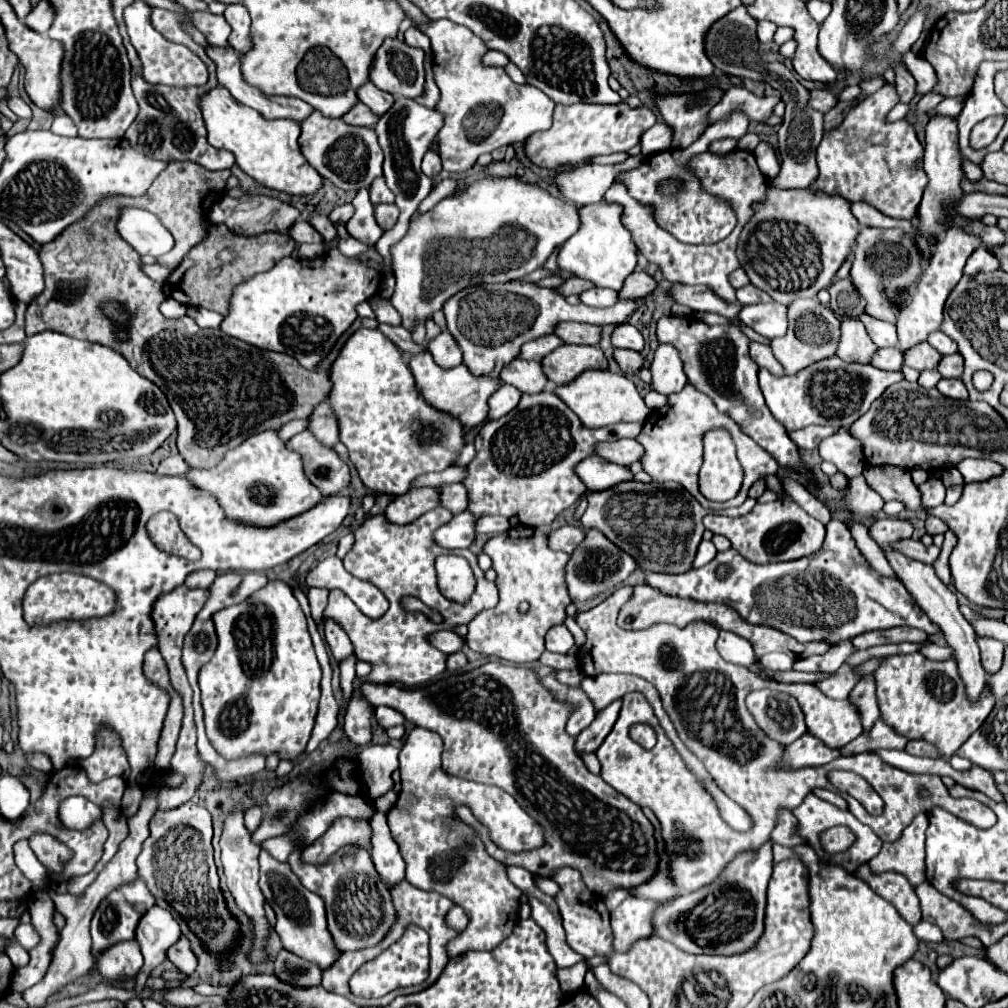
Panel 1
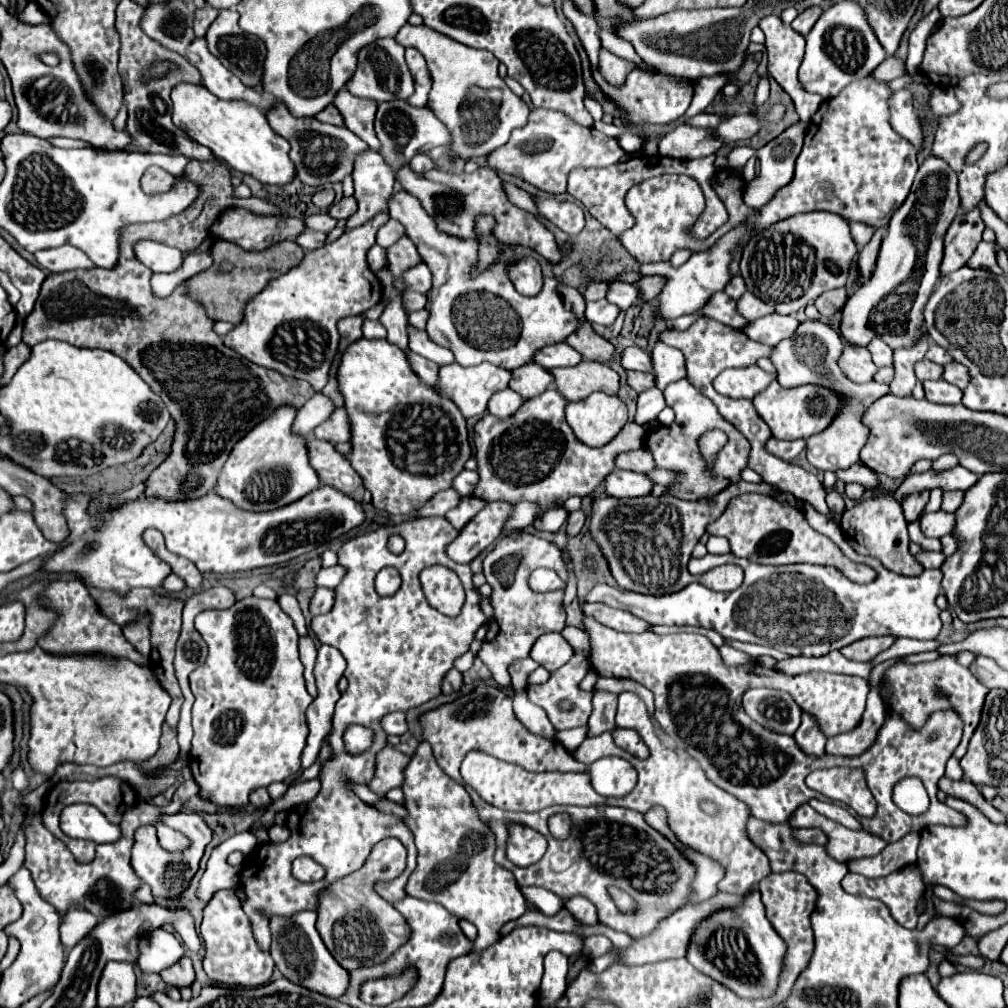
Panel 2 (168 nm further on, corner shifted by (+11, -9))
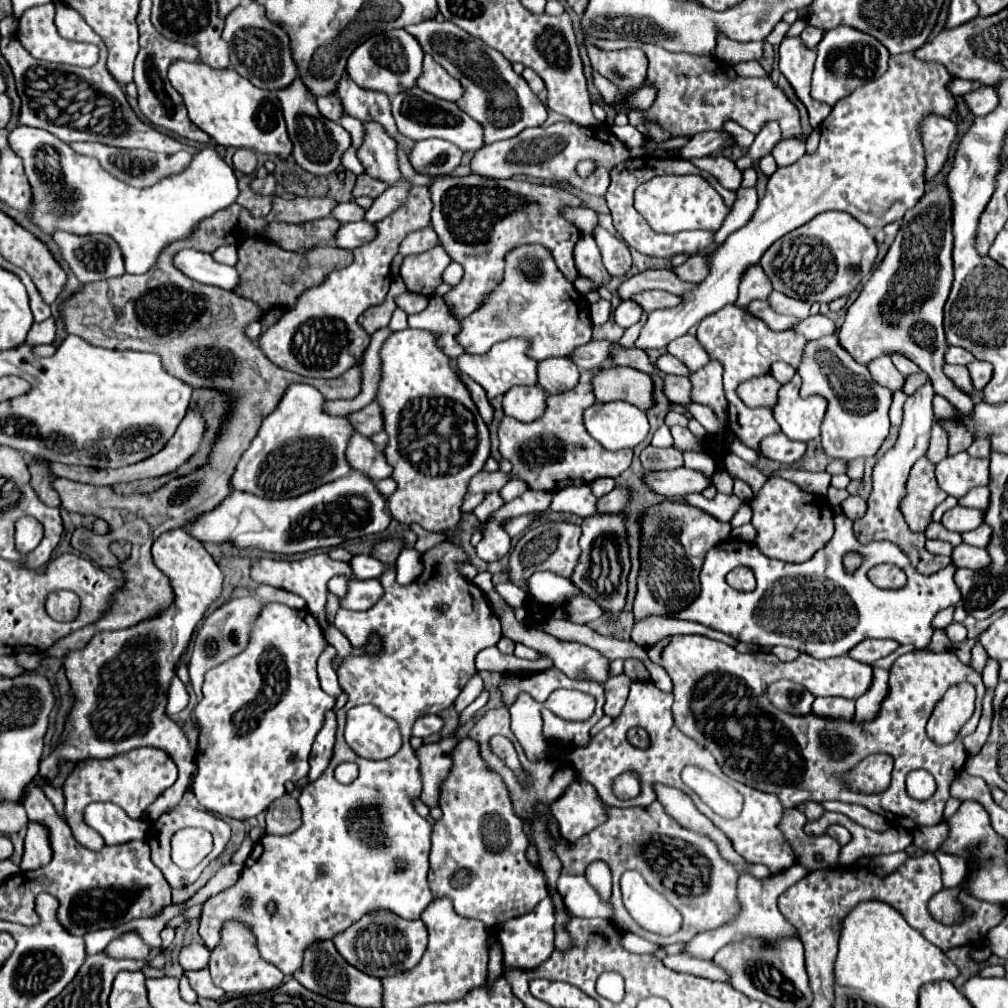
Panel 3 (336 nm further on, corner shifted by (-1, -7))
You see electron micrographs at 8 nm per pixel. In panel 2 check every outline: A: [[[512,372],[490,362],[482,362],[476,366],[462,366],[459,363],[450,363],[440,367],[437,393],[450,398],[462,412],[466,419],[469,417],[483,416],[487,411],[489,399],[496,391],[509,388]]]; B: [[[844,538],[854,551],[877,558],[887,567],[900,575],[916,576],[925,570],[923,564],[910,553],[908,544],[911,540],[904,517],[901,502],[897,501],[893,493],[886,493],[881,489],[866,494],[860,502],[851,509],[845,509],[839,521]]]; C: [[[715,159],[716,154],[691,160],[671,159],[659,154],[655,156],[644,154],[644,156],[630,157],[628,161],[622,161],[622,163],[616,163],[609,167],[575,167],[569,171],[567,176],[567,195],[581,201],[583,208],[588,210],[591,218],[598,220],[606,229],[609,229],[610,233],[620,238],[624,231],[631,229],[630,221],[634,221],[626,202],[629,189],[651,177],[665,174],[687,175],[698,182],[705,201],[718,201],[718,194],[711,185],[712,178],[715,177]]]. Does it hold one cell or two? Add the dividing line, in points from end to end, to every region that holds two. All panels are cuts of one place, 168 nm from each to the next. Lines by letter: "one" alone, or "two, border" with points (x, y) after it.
A: one
B: one
C: one

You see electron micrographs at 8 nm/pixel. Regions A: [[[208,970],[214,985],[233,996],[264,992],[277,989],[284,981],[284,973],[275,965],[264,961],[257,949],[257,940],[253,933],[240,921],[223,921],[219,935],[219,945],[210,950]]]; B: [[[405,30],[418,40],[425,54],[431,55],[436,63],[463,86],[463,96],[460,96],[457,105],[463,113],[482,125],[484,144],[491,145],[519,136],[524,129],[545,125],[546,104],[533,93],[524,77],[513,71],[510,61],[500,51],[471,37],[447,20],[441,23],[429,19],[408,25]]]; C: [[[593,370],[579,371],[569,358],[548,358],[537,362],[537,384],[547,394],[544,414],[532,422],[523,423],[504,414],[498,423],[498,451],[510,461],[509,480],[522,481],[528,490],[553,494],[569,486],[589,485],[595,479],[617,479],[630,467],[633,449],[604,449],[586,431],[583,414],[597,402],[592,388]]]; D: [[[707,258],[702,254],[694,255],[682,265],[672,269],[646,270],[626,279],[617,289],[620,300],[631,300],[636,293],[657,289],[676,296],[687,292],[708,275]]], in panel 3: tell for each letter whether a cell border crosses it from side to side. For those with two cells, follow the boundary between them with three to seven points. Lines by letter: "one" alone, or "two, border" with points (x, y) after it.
A: one
B: one
C: two, border (580, 371), (577, 382), (573, 387), (563, 392), (547, 394)
D: two, border (670, 270), (681, 280), (692, 284)

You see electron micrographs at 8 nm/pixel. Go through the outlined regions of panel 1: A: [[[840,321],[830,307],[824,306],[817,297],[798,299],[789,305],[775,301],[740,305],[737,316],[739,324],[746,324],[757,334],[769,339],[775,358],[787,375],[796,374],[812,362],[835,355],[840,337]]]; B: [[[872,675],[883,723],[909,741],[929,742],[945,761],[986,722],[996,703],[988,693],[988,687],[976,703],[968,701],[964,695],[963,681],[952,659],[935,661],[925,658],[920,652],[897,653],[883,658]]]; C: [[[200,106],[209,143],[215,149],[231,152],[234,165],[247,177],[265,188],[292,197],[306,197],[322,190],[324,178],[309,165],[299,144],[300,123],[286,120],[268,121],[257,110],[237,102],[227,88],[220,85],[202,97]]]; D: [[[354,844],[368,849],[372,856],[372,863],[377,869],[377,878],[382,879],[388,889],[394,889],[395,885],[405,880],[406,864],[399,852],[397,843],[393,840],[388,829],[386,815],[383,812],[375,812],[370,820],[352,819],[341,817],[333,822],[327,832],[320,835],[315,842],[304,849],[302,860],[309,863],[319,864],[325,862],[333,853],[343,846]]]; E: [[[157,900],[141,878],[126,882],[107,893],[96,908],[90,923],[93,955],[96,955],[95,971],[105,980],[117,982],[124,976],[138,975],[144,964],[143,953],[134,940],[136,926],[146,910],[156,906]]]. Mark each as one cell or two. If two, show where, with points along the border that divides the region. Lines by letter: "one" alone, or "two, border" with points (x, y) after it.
A: two, border (787, 305), (787, 326), (785, 332), (769, 340)
B: one
C: one
D: two, border (368, 820), (371, 830), (369, 849)
E: two, border (133, 939), (117, 941), (102, 949), (96, 955)

